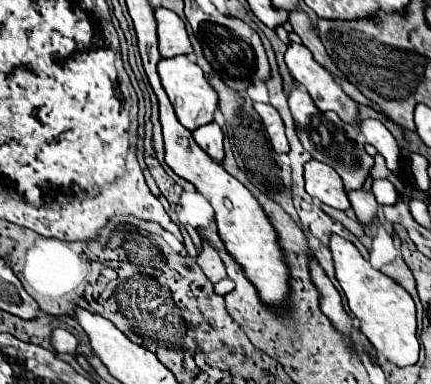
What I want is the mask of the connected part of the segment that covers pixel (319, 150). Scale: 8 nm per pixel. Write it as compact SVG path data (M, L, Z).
M294 81L294 87L288 95L288 105L290 105L290 111L292 111L292 117L296 121L296 133L298 133L298 139L300 143L304 145L304 149L318 161L324 161L328 163L330 167L334 167L338 171L338 175L342 177L344 181L344 187L346 191L352 191L352 189L362 189L366 177L368 177L368 171L370 167L374 165L374 159L364 151L364 143L358 143L354 137L346 135L346 133L360 133L358 127L354 125L348 125L344 121L340 121L340 117L332 111L328 113L322 113L318 109L314 109L314 101L310 99L310 95L306 93L306 89L302 89L296 81Z

